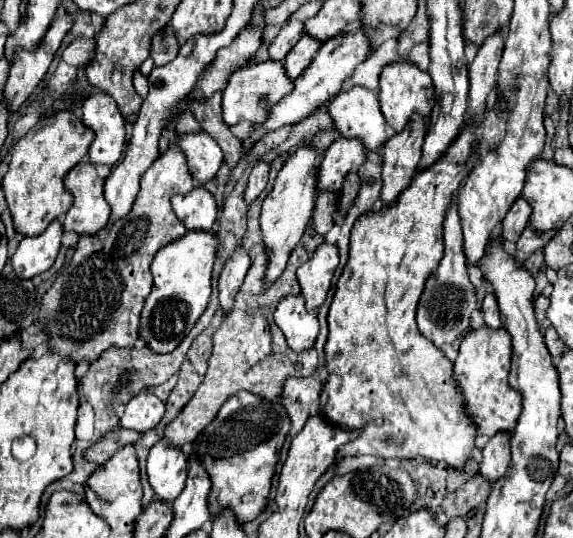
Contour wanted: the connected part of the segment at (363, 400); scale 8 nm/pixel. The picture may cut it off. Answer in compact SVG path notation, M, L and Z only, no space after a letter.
M497 96L497 100L493 104L487 104L485 108L485 116L481 120L481 124L469 124L465 122L463 126L463 132L449 144L449 148L445 150L445 154L441 154L441 158L437 162L433 162L433 166L417 172L411 180L411 184L397 196L395 202L379 208L379 210L369 210L365 214L359 216L357 224L353 226L353 232L351 232L351 248L349 248L349 260L343 268L343 274L337 282L337 290L335 290L335 296L333 296L333 302L331 302L331 308L329 308L329 316L327 316L327 322L329 322L329 338L327 338L327 344L325 344L325 358L327 358L327 370L329 370L329 376L325 380L325 392L327 392L327 404L323 408L323 416L327 420L331 420L333 424L337 426L343 426L343 428L365 428L361 430L361 434L357 436L357 446L343 446L339 450L339 458L345 458L345 456L361 456L361 454L371 454L371 456L379 456L379 458L425 458L425 460L433 460L433 462L445 462L447 466L451 468L463 468L467 464L467 460L471 458L473 450L475 450L475 438L477 438L477 426L473 424L471 416L467 414L467 408L465 408L465 402L463 402L463 396L461 396L461 388L453 376L453 362L439 350L435 348L435 344L421 336L419 328L417 328L417 322L415 322L415 312L417 312L417 304L419 304L419 298L421 298L421 292L425 288L425 280L431 276L431 272L437 268L437 264L441 262L441 256L443 256L443 218L449 210L449 204L453 202L453 194L459 190L459 186L463 184L463 180L469 176L473 164L477 164L477 160L481 156L485 156L485 152L493 152L493 146L497 146L503 136L505 136L505 124L507 124L507 116L509 116L509 110L507 110L507 100Z

